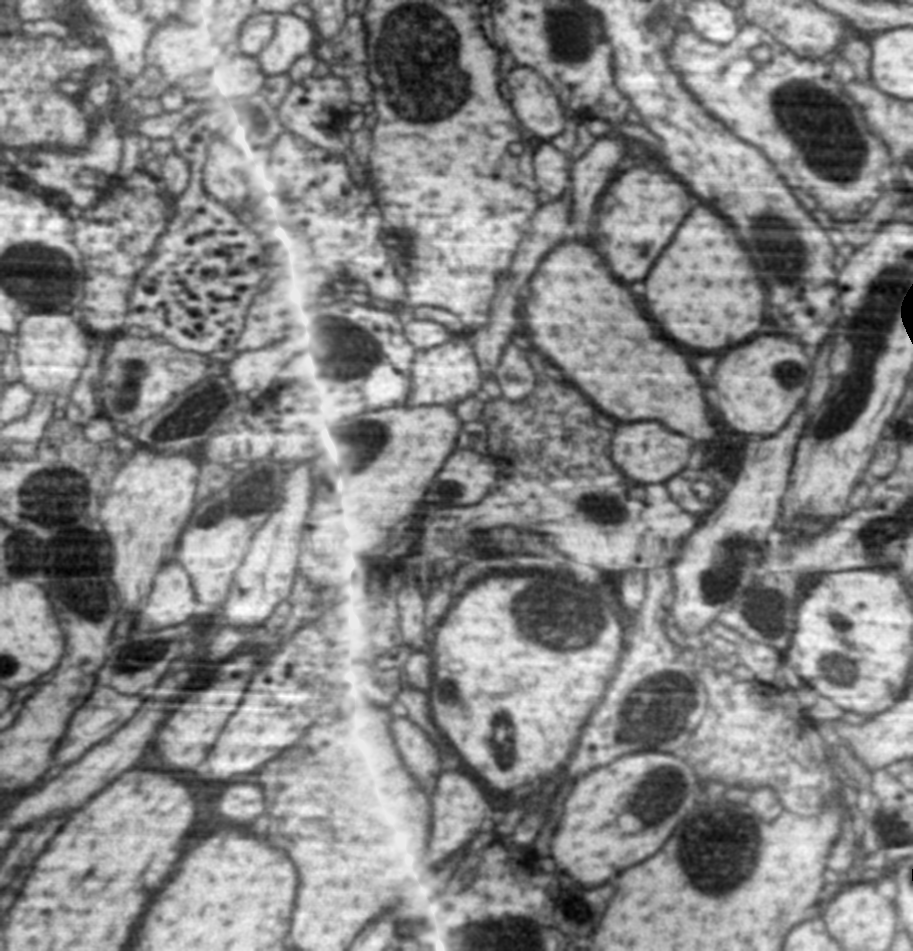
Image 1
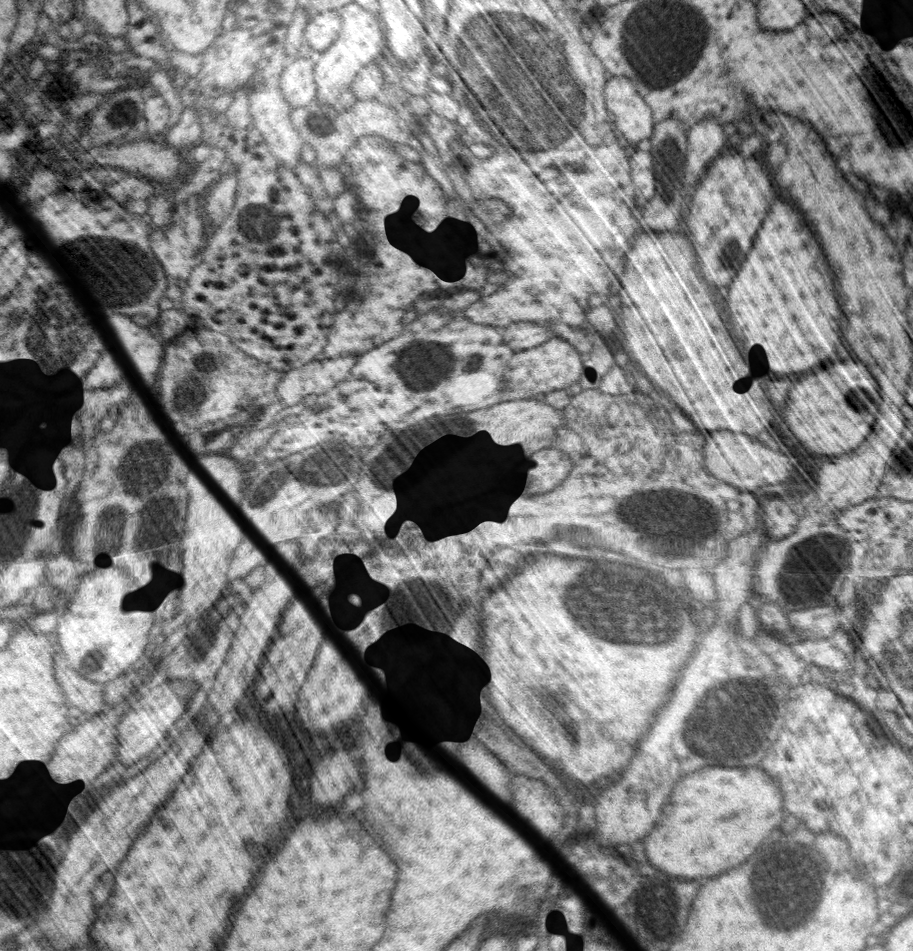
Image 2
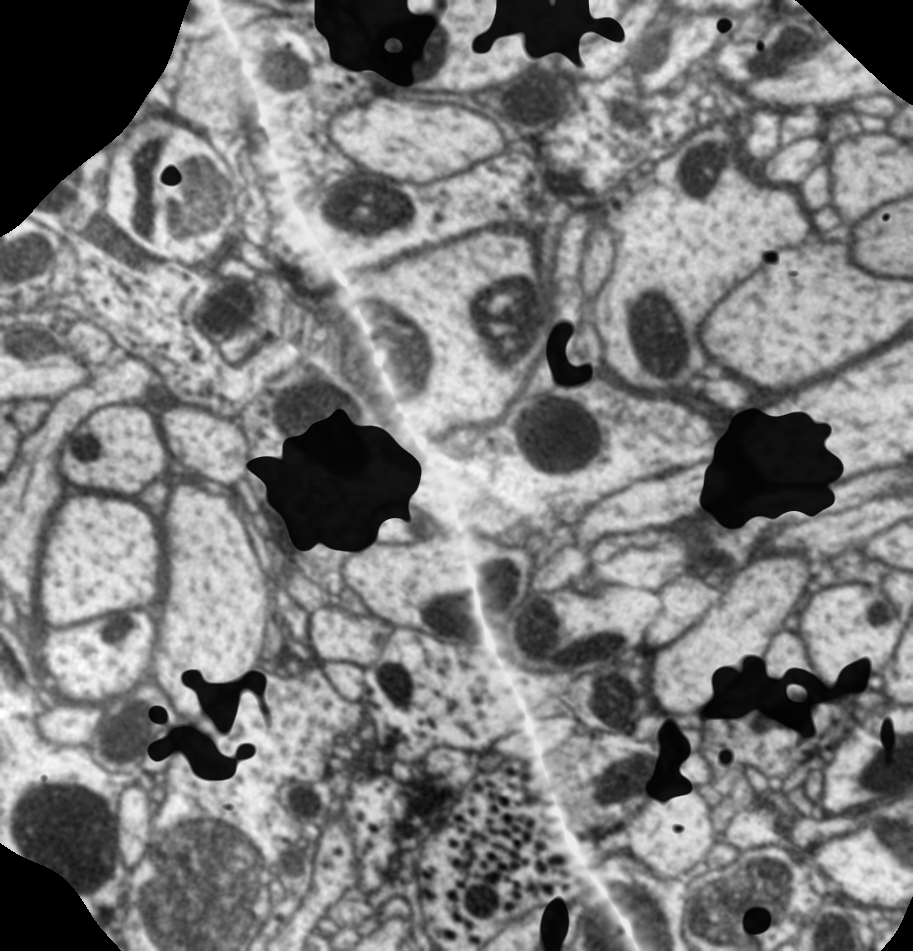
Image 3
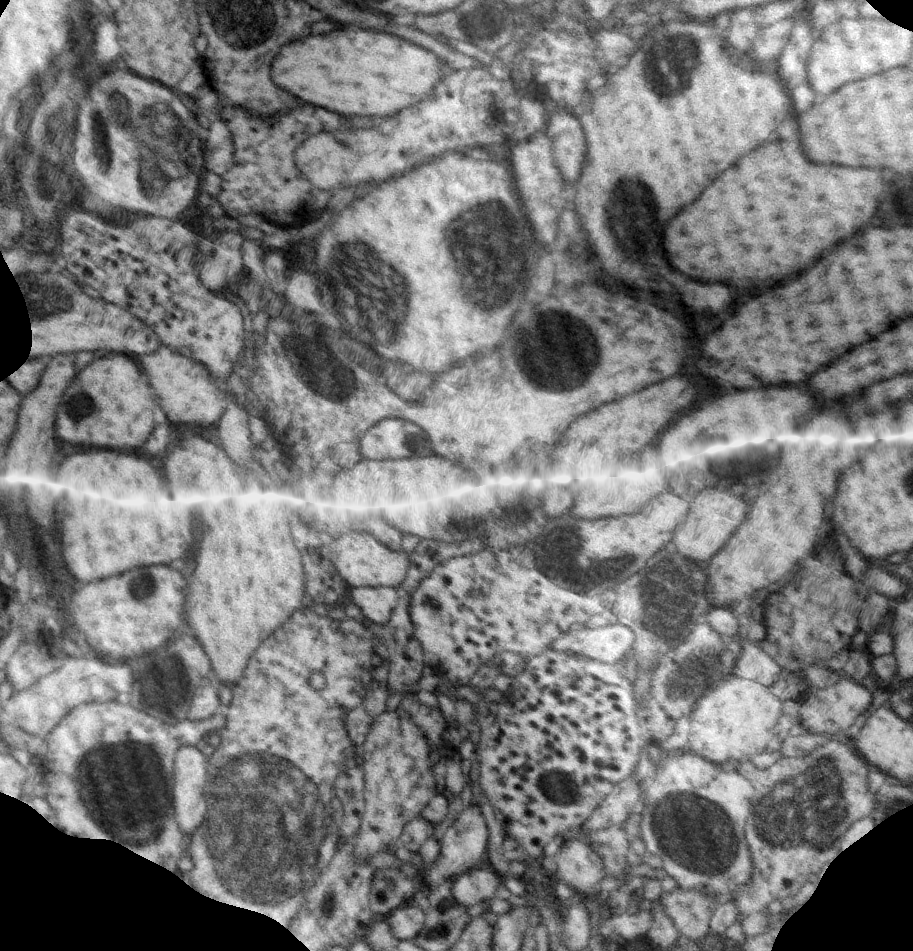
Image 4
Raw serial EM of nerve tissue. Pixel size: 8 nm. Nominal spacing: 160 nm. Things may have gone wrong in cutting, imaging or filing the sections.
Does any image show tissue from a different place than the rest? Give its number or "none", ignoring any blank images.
none

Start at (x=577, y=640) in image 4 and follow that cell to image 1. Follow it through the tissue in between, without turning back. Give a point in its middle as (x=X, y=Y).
(x=255, y=370)

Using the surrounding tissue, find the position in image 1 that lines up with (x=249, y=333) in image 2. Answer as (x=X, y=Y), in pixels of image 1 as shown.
(x=179, y=334)

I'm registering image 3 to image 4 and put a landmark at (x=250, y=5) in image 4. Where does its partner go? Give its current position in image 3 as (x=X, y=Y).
(x=295, y=56)

